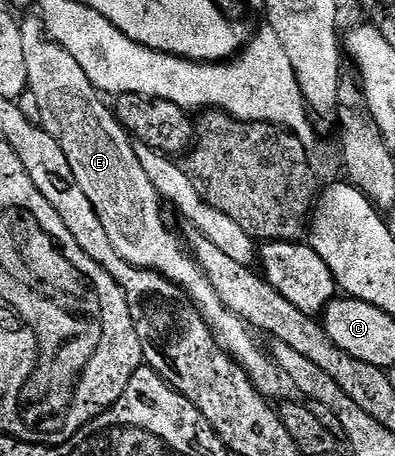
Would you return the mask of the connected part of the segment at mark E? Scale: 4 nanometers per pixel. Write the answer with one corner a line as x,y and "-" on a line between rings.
21,18
20,28
22,29
22,50
26,57
28,90
34,93
35,99
38,100
39,110
42,112
39,124
46,129
46,133
50,133
50,137
54,137
54,141
58,141
58,145
62,145
62,153
66,153
66,161
70,161
70,169
74,169
74,178
78,181
78,185
82,185
82,193
90,197
90,205
94,205
94,213
98,213
98,221
102,221
106,234
110,237
110,245
114,245
114,249
118,249
120,256
130,265
140,267
144,271
157,271
170,282
178,284
202,313
202,317
208,323
208,328
212,330
213,339
216,339
221,349
248,374
254,389
258,389
258,393
269,401
279,400
280,390
286,387
280,368
273,361
271,354
265,348
263,351
256,344
257,336
248,323
242,321
242,317
230,313
226,305
222,305
222,300
218,297
214,285
210,285
210,277
206,277
206,273
198,265
192,252
188,250
185,240
179,239
168,228
168,223
164,220
165,204
154,189
154,185
150,185
150,177
146,177
146,172
142,170
133,140
116,119
115,110
109,104
108,107
104,104
105,96
96,90
90,77
86,77
82,65
78,65
78,61
74,61
74,57
70,57
70,53
66,53
62,45
58,45
48,36
43,19

